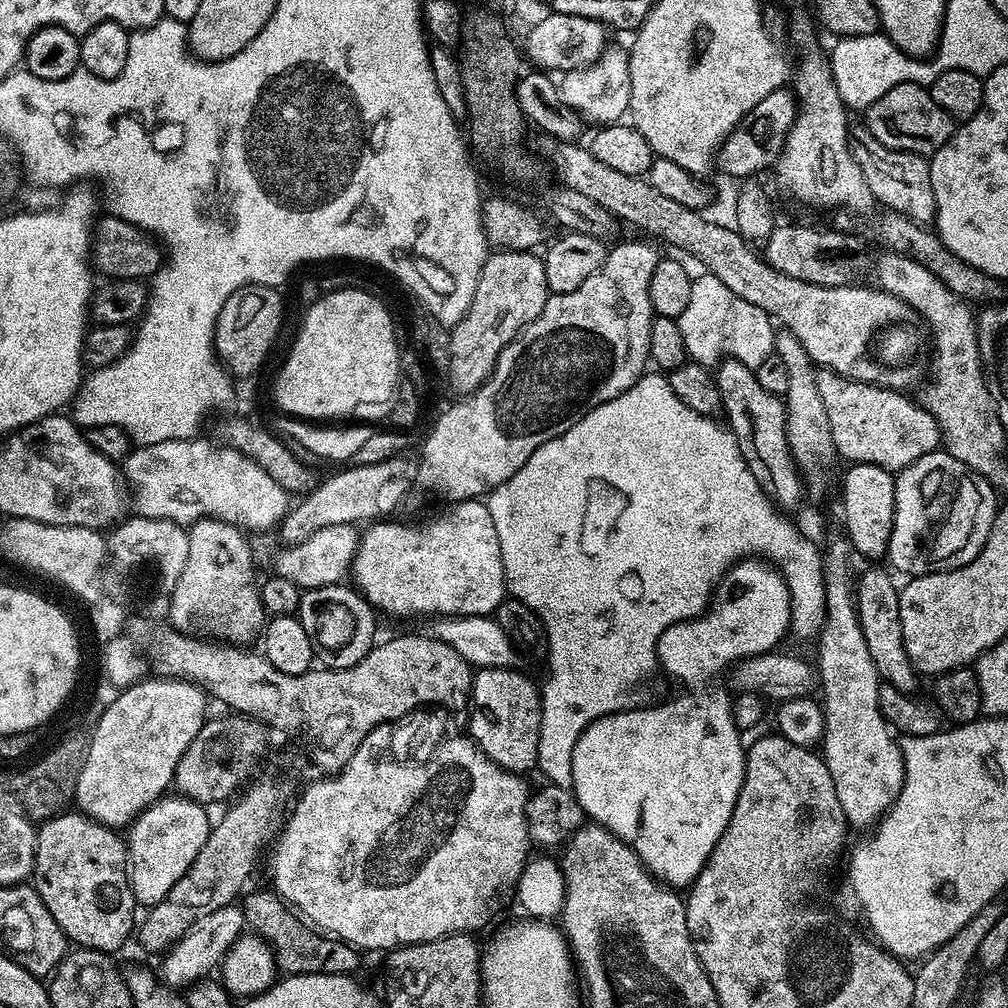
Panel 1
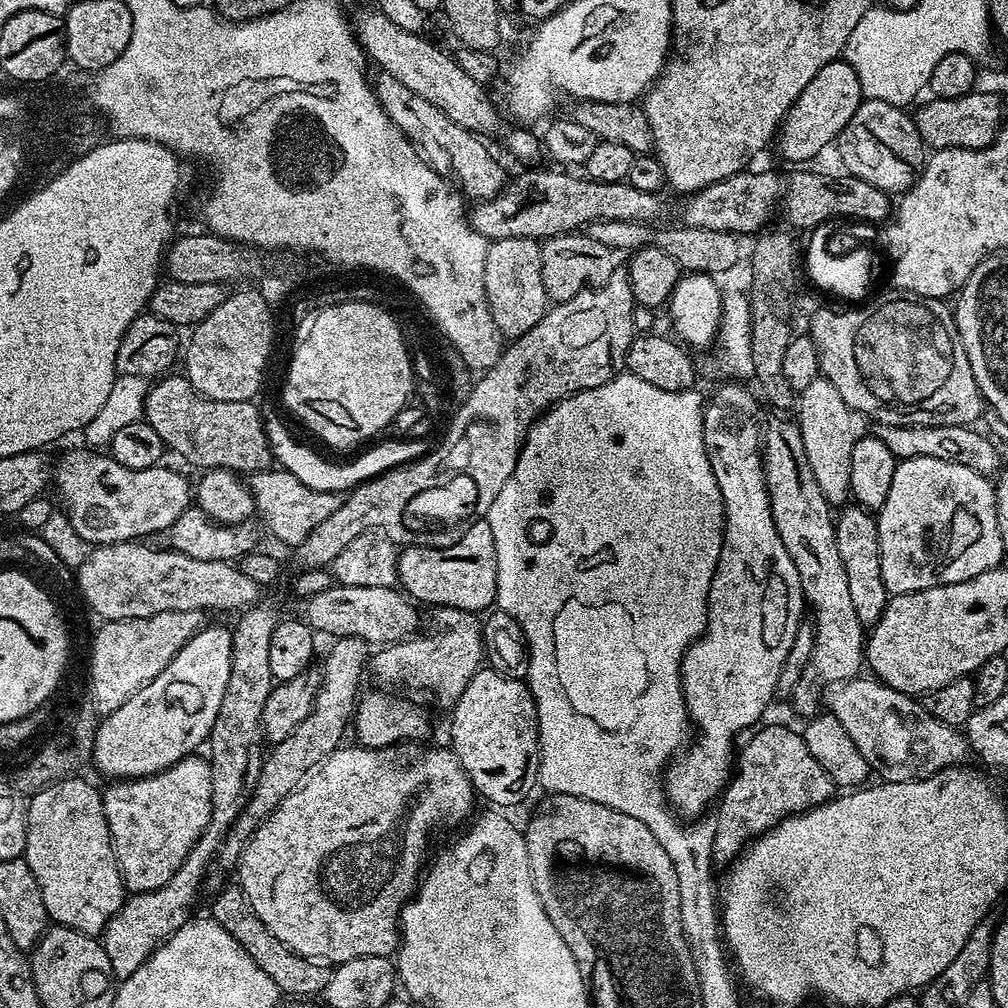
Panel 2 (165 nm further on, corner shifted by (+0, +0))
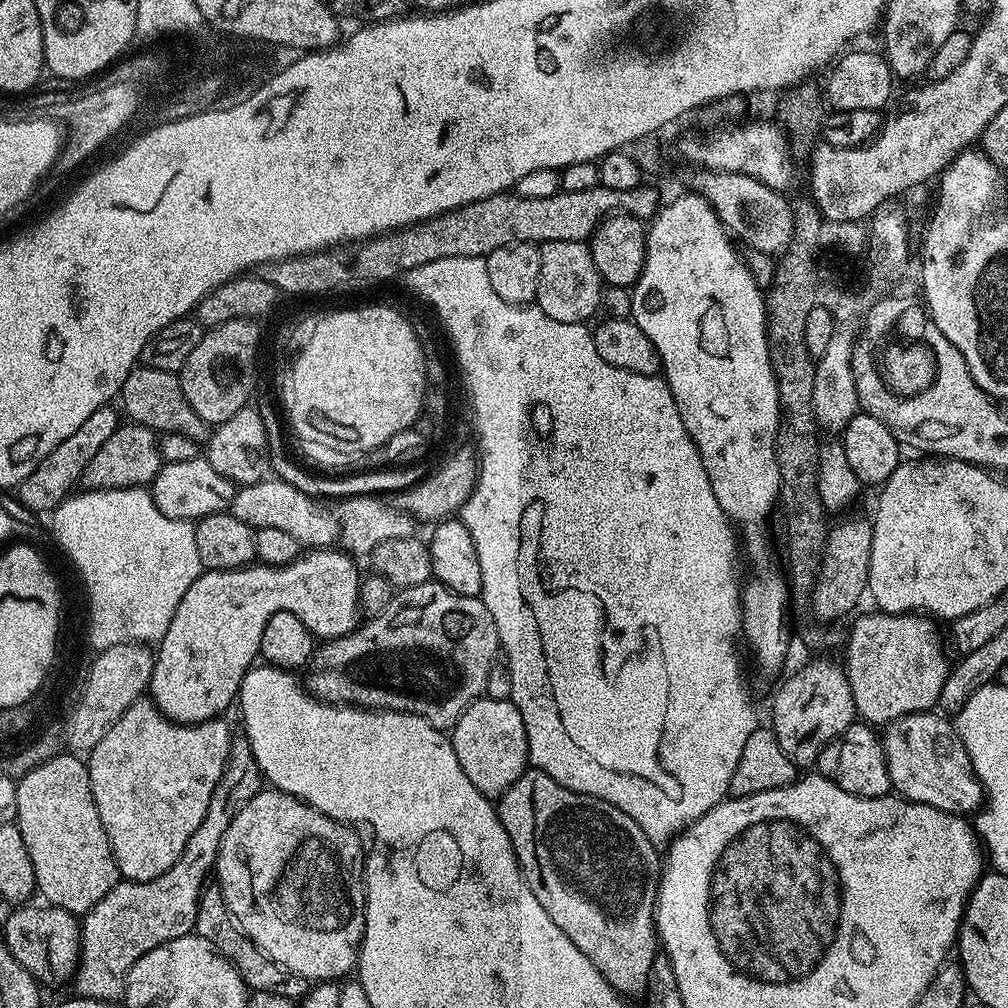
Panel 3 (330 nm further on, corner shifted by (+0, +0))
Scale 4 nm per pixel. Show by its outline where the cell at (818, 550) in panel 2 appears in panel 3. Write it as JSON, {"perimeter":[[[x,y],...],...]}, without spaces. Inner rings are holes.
{"perimeter":[[[812,658],[805,668],[800,668],[780,689],[772,700],[772,721],[770,727],[772,733],[778,738],[778,746],[798,766],[815,765],[816,759],[822,754],[822,750],[834,738],[838,738],[857,719],[854,698],[851,697],[850,682],[847,680],[845,669],[835,664],[832,658]]]}

